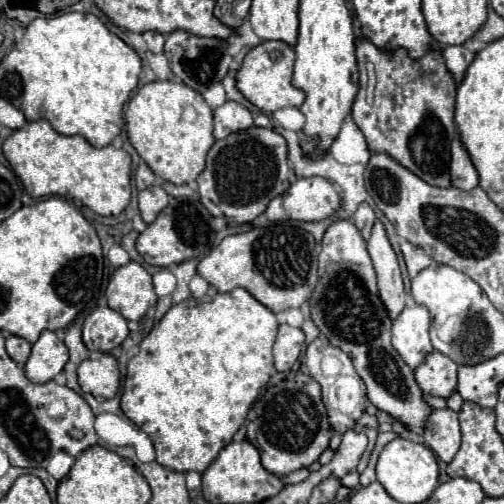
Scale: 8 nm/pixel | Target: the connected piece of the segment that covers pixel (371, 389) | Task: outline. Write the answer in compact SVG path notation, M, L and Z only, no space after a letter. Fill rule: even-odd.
M337 219L325 231L323 241L321 241L321 255L319 255L319 283L311 295L309 305L311 305L313 323L329 339L329 343L337 345L341 351L345 351L353 359L353 367L355 367L357 375L367 385L369 401L377 409L389 413L395 421L403 423L409 431L421 435L421 429L425 429L425 417L429 417L431 407L423 399L423 391L413 377L413 369L399 357L399 353L391 345L391 319L389 319L383 303L379 301L375 271L373 271L365 241L363 241L359 229L351 221Z

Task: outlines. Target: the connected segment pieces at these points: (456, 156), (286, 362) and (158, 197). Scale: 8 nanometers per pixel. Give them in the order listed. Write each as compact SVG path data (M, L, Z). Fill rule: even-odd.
M455 137L455 141L451 143L451 165L449 165L449 173L451 173L451 185L459 187L463 191L471 191L477 187L477 171L471 163L469 153L465 151L465 147L461 145L459 137Z
M291 325L279 327L279 333L273 345L273 357L275 357L277 371L289 371L293 367L293 363L299 359L303 341L305 341L305 333L301 329L295 329Z
M149 187L139 191L139 211L147 225L157 219L157 215L161 213L161 209L165 209L167 203L169 195L161 187Z

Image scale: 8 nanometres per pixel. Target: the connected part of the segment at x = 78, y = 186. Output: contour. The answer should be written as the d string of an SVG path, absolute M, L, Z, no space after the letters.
M27 121L21 129L13 131L3 143L3 155L23 181L25 191L33 199L61 195L79 199L97 215L119 215L131 197L131 157L123 149L93 147L83 137L65 137L53 131L49 121Z

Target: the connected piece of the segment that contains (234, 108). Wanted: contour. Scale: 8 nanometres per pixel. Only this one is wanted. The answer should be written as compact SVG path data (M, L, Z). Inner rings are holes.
M227 101L219 109L215 109L215 139L225 139L229 133L253 127L253 115L249 109L235 101Z

